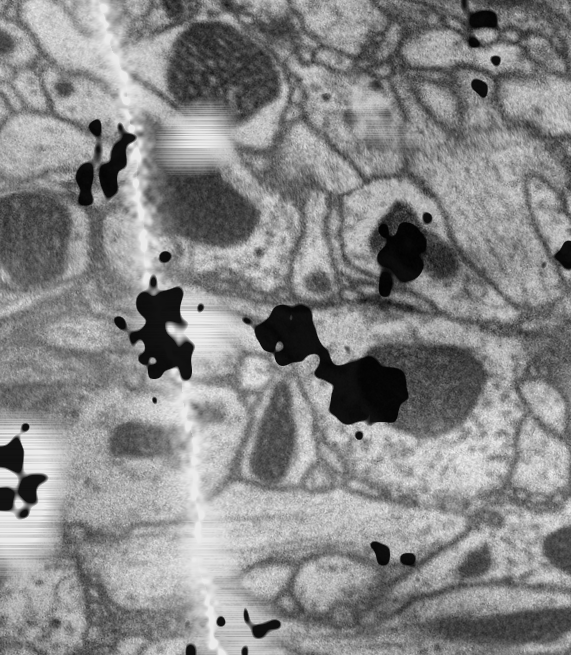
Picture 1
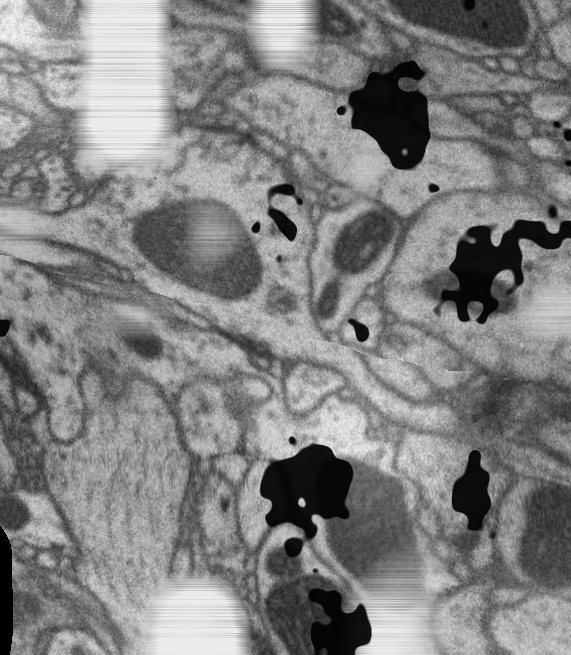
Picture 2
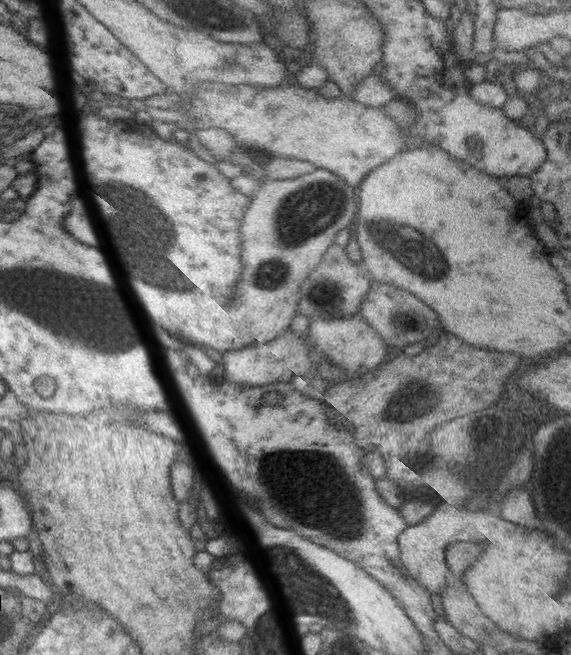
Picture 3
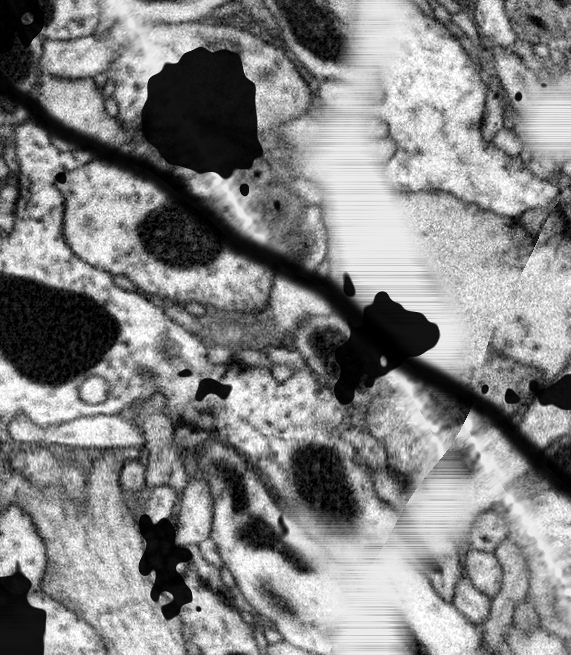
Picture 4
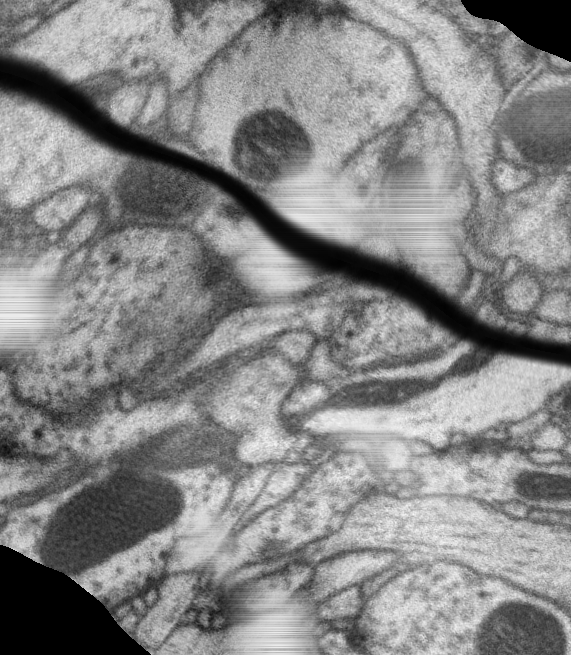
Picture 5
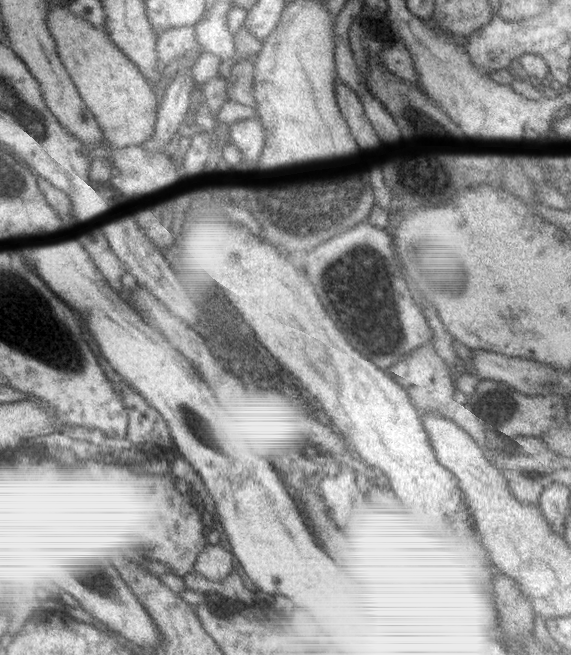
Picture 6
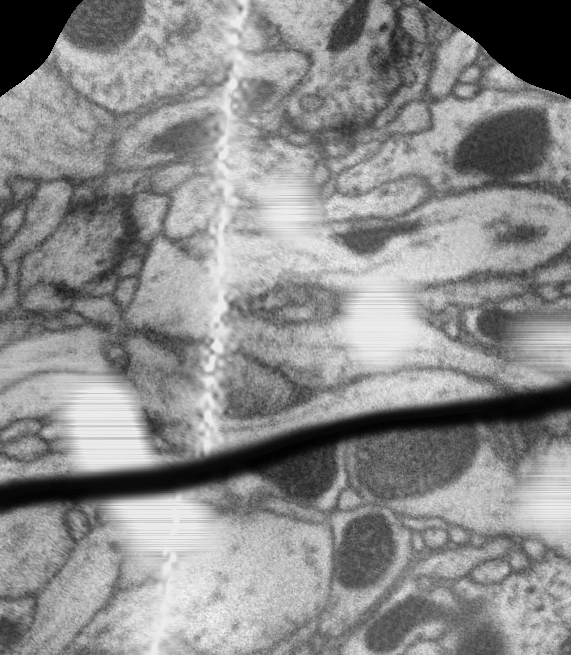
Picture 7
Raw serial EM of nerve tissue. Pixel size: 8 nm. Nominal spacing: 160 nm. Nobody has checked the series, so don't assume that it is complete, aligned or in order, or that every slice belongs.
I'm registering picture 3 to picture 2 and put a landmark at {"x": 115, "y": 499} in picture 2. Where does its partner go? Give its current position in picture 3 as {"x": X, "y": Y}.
{"x": 96, "y": 481}

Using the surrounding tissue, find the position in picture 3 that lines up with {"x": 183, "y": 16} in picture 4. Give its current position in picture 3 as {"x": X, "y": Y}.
{"x": 155, "y": 4}

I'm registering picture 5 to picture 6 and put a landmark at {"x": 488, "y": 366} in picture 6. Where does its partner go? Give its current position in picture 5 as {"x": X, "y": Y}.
{"x": 372, "y": 163}

